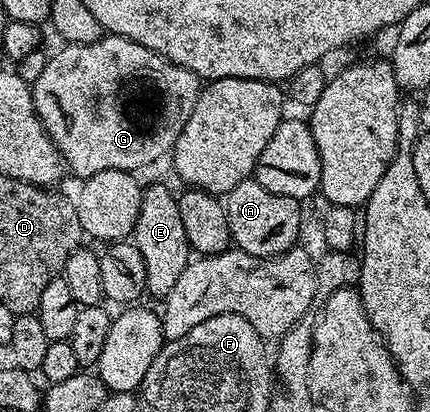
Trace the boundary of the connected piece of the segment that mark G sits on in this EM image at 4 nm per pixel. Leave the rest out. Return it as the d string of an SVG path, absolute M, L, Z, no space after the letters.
M104 34L91 44L63 43L61 47L62 49L55 56L51 55L47 59L44 74L40 74L40 78L36 78L32 91L36 114L40 118L42 125L46 127L46 133L52 138L54 145L58 147L58 153L62 155L65 167L69 171L71 168L78 175L78 178L95 176L104 170L116 170L117 172L134 174L139 171L137 168L146 168L149 164L156 163L161 156L169 157L176 138L180 138L180 134L184 130L184 122L188 122L188 118L192 118L192 110L196 110L198 96L203 90L203 81L198 79L197 74L184 66L176 66L170 60L165 60L160 54L148 50L148 46L140 46L140 42L132 42L123 36Z

